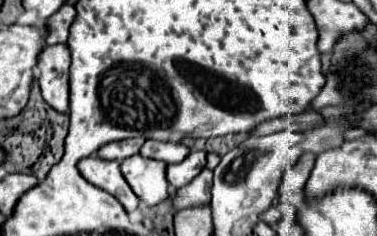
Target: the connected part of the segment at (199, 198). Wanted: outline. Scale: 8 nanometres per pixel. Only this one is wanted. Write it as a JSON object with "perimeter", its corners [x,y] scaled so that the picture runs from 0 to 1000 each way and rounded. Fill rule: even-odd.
{"perimeter":[[[544,716],[496,792],[469,801],[464,835],[459,835],[464,894],[512,886],[523,869],[554,869],[554,852],[560,852],[560,758],[565,758],[565,725]]]}

